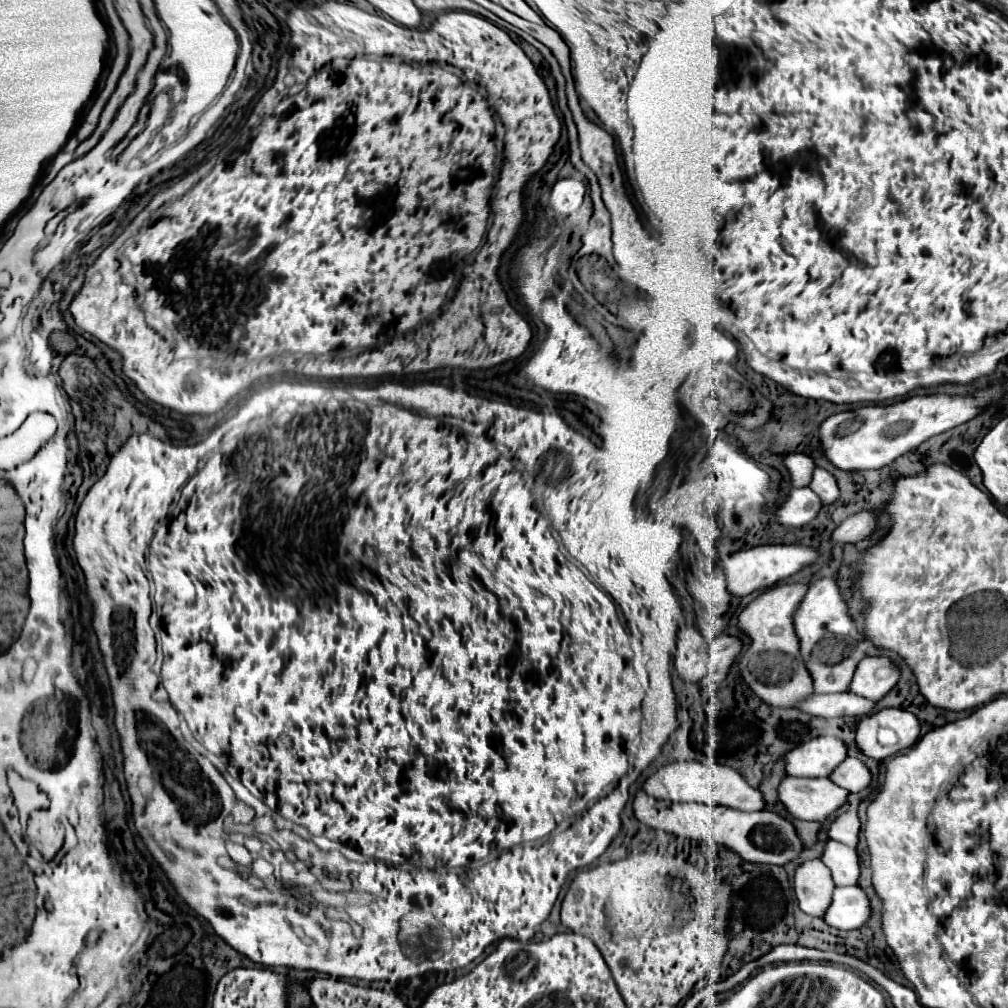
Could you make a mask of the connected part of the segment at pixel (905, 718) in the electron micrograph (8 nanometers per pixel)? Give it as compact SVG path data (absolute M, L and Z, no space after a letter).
M882 709L856 725L856 747L862 755L882 761L912 747L920 737L918 719L906 709Z

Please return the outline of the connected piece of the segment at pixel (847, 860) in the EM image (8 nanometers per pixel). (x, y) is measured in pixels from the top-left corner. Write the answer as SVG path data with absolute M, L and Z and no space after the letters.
M826 841L822 863L830 869L836 885L856 885L860 875L858 855L852 847L846 847L838 841Z

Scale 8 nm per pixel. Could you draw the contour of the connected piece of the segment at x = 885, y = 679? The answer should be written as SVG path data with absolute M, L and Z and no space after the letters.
M866 657L858 663L848 693L862 695L866 699L882 699L898 683L898 669L890 659Z

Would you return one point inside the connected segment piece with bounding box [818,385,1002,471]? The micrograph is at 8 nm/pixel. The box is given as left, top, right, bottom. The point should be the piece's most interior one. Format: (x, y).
(871, 437)

